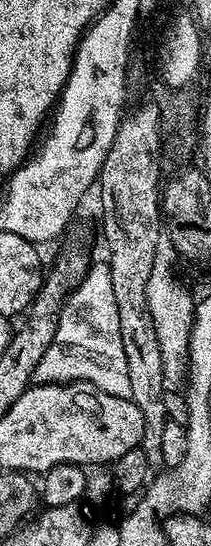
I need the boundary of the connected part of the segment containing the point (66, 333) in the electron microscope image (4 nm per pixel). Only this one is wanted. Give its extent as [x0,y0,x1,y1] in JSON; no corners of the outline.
[35,261,130,398]

